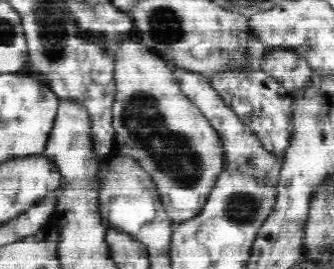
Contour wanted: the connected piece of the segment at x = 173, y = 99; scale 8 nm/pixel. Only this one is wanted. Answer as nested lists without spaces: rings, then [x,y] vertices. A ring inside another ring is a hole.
[[[134,30],[125,35],[117,46],[112,48],[114,81],[116,93],[112,106],[112,123],[116,130],[116,142],[120,152],[131,158],[151,175],[169,218],[176,224],[197,216],[202,203],[209,196],[209,188],[213,186],[218,172],[223,170],[226,160],[223,139],[220,131],[212,126],[207,117],[189,100],[183,92],[179,81],[175,78],[169,62],[157,54],[153,54],[143,42],[137,42],[139,34]]]

